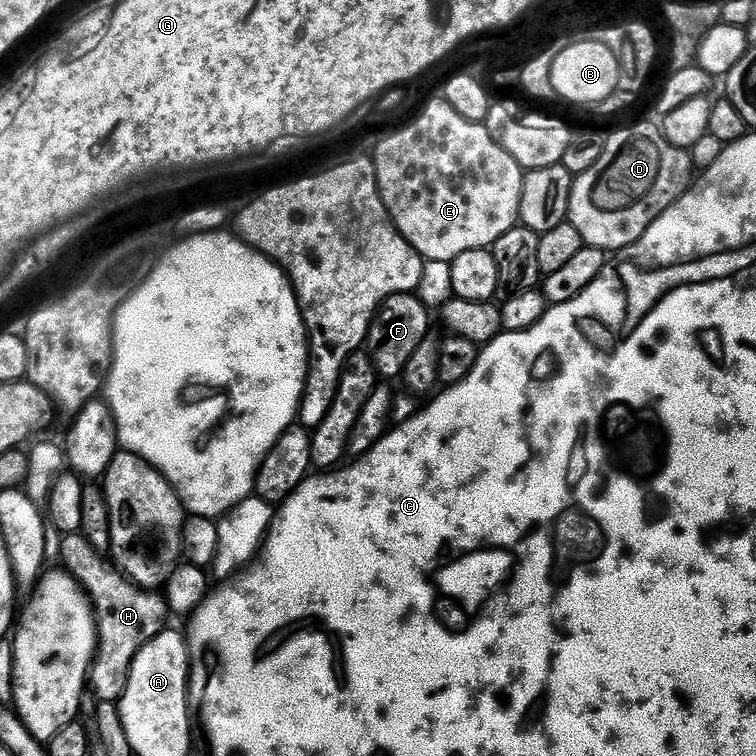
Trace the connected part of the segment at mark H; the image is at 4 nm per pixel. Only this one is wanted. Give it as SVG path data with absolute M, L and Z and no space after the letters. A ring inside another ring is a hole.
M68 534L60 544L60 560L63 571L68 572L88 593L88 599L96 613L96 654L92 657L90 669L90 688L96 691L97 701L119 701L126 690L130 678L132 663L142 646L149 644L159 632L165 631L167 620L170 620L168 601L159 591L145 590L139 584L132 583L119 568L113 566L103 555L96 552L94 546L83 534Z

